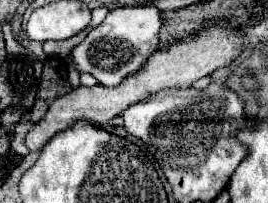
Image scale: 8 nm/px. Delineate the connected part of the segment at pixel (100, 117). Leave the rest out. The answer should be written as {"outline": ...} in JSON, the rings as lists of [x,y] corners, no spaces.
{"outline":[[[211,26],[203,32],[199,32],[197,36],[191,36],[187,40],[179,42],[179,44],[169,46],[167,50],[157,50],[155,54],[149,56],[149,60],[145,62],[145,66],[141,70],[127,76],[125,82],[121,82],[119,86],[109,88],[109,86],[95,84],[91,88],[87,88],[87,86],[73,88],[69,94],[59,96],[51,102],[47,114],[25,136],[25,146],[29,148],[29,152],[37,152],[55,132],[61,132],[61,130],[69,128],[75,120],[85,118],[89,122],[95,122],[95,124],[103,126],[111,118],[119,116],[125,108],[129,108],[129,106],[133,106],[141,100],[147,100],[149,96],[157,94],[159,90],[187,88],[193,82],[197,82],[199,78],[209,76],[217,68],[227,66],[239,54],[241,42],[243,42],[243,38],[235,28],[231,28],[231,26]]]}

